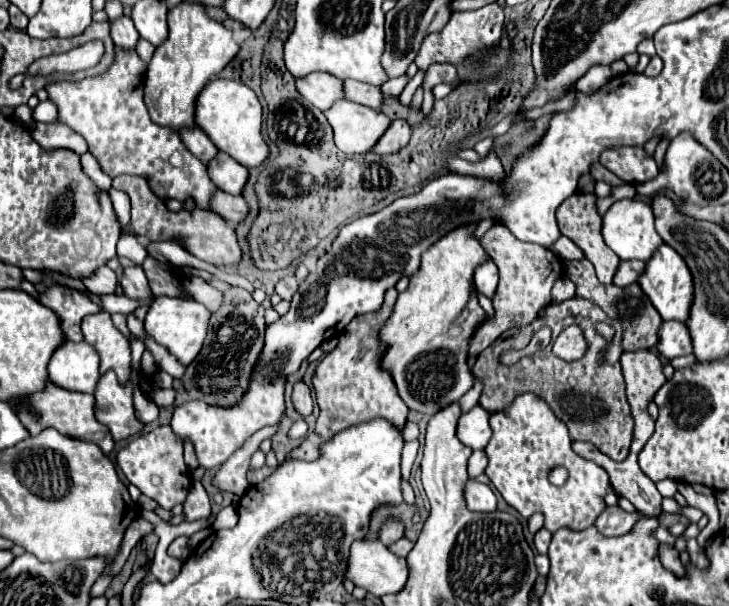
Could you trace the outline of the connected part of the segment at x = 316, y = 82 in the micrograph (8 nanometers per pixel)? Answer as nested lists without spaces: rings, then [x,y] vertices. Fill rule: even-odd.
[[[312,72],[310,76],[296,78],[296,88],[308,102],[312,102],[320,110],[332,108],[338,100],[346,100],[342,80],[326,72]]]

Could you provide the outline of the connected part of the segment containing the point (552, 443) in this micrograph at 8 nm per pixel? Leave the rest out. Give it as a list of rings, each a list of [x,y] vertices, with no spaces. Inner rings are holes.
[[[522,394],[522,396],[518,396],[518,400],[512,402],[510,408],[494,412],[490,416],[490,426],[492,426],[494,434],[492,434],[492,438],[486,446],[488,468],[486,468],[484,474],[498,488],[502,498],[512,508],[516,508],[520,512],[520,516],[524,516],[528,520],[534,512],[542,512],[544,518],[546,518],[544,526],[550,532],[556,532],[562,526],[570,526],[574,530],[584,530],[584,528],[594,526],[598,516],[606,510],[604,496],[610,492],[610,476],[606,474],[604,468],[600,468],[598,464],[594,464],[590,460],[580,458],[572,450],[572,438],[570,438],[570,432],[568,432],[566,424],[556,418],[552,408],[544,400],[538,400],[538,396],[534,396],[534,394]],[[558,466],[568,470],[568,480],[562,486],[554,486],[548,480],[550,472]]]

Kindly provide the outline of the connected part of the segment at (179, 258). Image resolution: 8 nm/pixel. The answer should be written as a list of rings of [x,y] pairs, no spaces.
[[[150,242],[148,254],[152,254],[152,258],[156,258],[158,262],[164,262],[164,264],[192,266],[192,268],[198,268],[198,270],[214,272],[214,268],[210,264],[198,260],[196,256],[192,256],[190,252],[186,252],[182,246],[174,244],[174,242]]]

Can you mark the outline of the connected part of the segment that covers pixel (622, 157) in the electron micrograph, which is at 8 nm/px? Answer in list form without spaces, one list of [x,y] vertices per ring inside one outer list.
[[[612,148],[602,154],[600,164],[610,168],[618,178],[628,184],[652,180],[658,174],[654,158],[644,154],[644,148]]]

